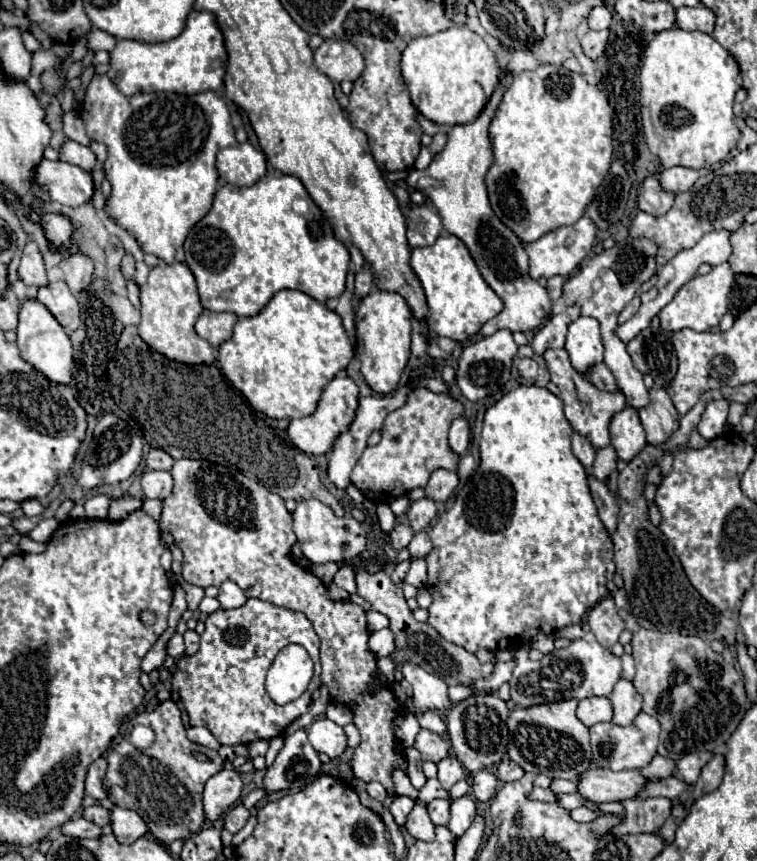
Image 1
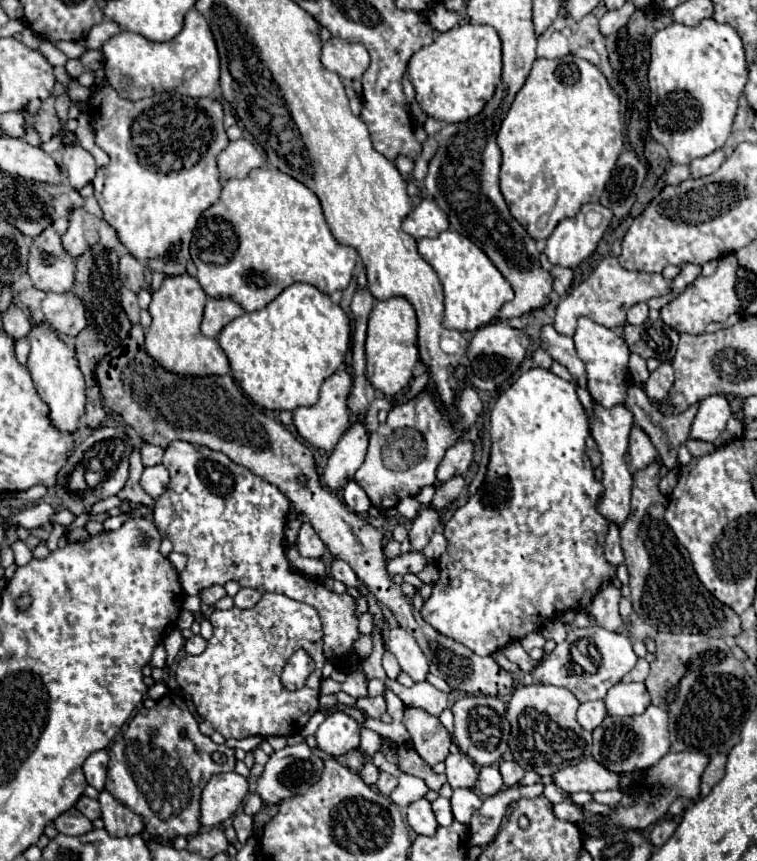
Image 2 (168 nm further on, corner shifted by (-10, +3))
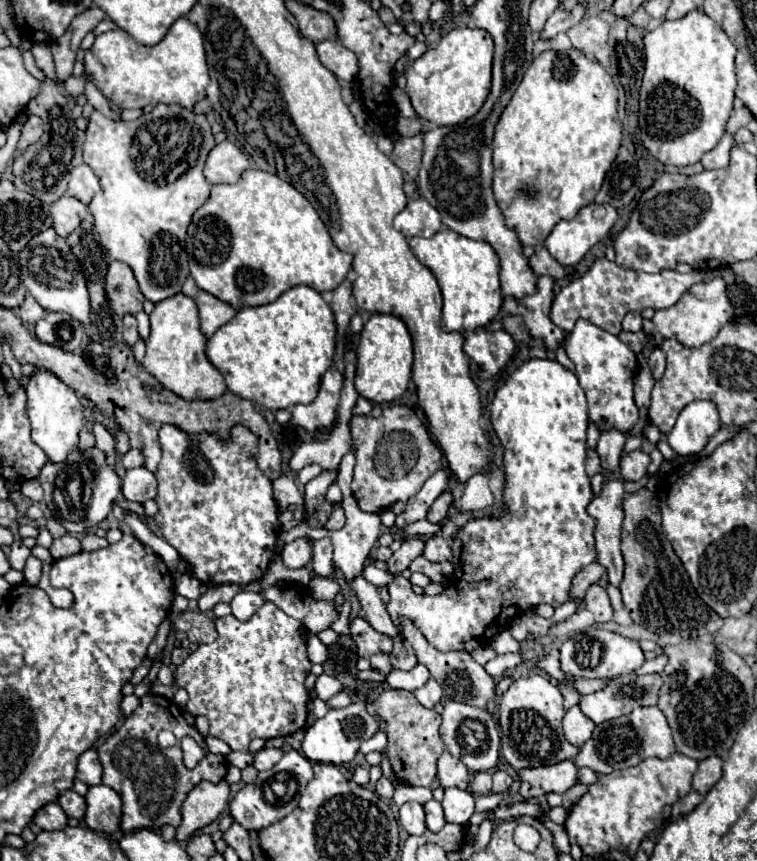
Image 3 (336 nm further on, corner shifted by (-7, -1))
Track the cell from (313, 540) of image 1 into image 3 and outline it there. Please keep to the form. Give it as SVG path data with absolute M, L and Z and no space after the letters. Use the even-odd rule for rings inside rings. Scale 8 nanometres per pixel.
M304 537L302 539L296 539L296 541L288 543L288 545L284 545L280 557L282 557L282 563L286 567L300 569L300 567L308 565L310 559L312 559L312 545Z

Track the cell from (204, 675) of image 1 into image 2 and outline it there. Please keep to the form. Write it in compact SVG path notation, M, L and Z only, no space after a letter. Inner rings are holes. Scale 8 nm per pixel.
M263 593L261 601L251 609L237 609L237 607L229 611L215 609L209 619L213 625L213 637L209 639L207 649L197 657L185 655L177 663L177 671L175 671L177 683L181 685L185 693L191 695L199 717L203 721L209 721L215 727L215 731L219 731L225 739L229 737L241 739L241 737L253 737L253 735L261 735L261 737L283 735L285 737L285 735L297 733L309 721L309 717L319 709L321 669L327 663L327 659L323 657L323 631L321 631L317 609L307 603L293 601L285 595ZM301 647L313 657L315 673L309 677L307 685L301 691L293 693L281 685L279 675L281 675L283 665L291 657L291 653Z

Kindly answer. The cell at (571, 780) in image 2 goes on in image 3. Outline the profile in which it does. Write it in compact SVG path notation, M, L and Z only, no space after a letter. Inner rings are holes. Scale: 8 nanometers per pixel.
M560 761L556 765L540 765L540 767L526 767L518 771L520 777L520 795L524 799L540 797L540 787L544 793L566 793L576 781L578 769L572 761Z

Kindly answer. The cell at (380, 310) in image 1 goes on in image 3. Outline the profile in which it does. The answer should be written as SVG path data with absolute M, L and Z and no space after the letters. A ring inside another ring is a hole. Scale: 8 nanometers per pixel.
M372 315L364 325L356 345L356 391L374 403L392 403L400 399L410 383L412 371L412 339L404 325L394 315Z

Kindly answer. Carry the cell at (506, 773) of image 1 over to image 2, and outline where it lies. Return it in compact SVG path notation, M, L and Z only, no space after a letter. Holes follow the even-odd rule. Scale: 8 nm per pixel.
M503 761L503 763L499 765L499 771L501 771L501 775L503 775L505 787L517 785L517 783L523 779L523 775L525 775L525 769L519 767L517 761Z

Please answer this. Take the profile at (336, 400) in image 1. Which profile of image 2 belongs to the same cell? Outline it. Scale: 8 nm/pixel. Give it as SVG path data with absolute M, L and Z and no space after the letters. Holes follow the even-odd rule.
M339 369L331 377L327 377L327 381L321 387L319 401L313 407L299 407L293 413L293 423L295 423L295 427L299 431L299 435L305 441L309 441L313 447L319 447L323 451L333 451L339 437L349 427L351 409L349 409L347 399L351 397L351 391L353 391L353 377L345 369Z

